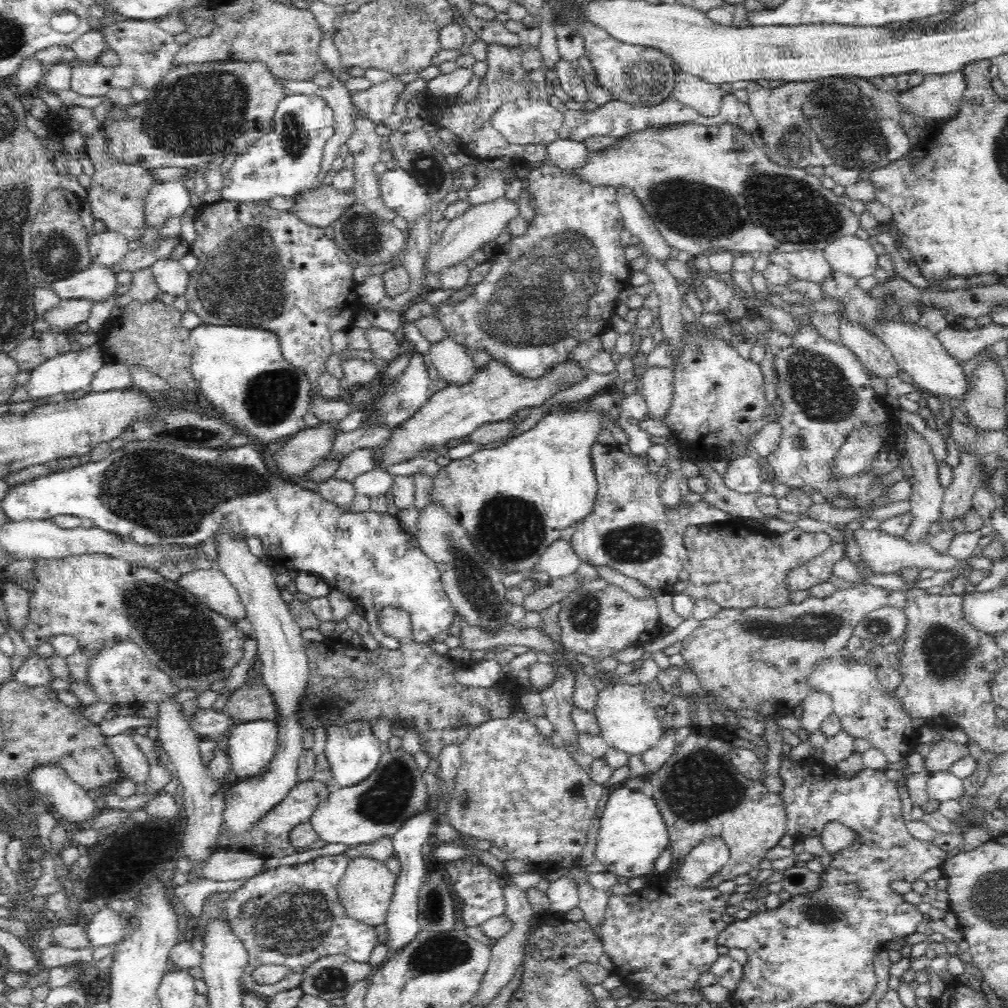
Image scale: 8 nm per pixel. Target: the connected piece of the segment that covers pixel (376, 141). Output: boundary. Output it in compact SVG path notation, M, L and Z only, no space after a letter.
M358 105L352 106L351 117L354 120L354 132L352 136L348 137L344 142L349 147L349 152L354 157L354 174L355 183L353 184L353 193L356 201L364 205L364 208L373 212L378 218L392 222L396 217L389 208L385 207L382 195L380 194L379 174L374 172L374 166L380 162L381 143L384 140L382 136L376 134L376 124L372 119L366 117L366 111L360 111Z

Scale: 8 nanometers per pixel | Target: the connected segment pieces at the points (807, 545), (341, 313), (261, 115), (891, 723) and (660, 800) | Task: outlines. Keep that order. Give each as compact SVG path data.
M729 523L703 524L687 526L683 534L683 543L688 549L687 567L690 576L686 580L684 592L695 600L709 599L724 608L778 608L790 602L790 590L785 581L785 574L797 564L809 561L822 554L834 542L825 532L807 532L794 527L780 536L764 536L763 534L746 534L741 536Z
M221 199L211 204L205 204L197 209L195 214L194 227L196 232L196 240L191 244L190 250L197 260L197 266L190 273L190 282L188 282L188 290L186 290L187 306L190 311L196 313L202 319L202 324L208 325L227 325L234 327L243 327L244 329L262 329L268 331L272 335L276 335L280 344L280 351L283 358L294 367L304 371L311 385L311 396L314 399L324 399L324 401L337 400L345 397L343 388L340 387L338 379L326 371L326 361L333 354L332 336L340 334L340 332L348 333L354 326L356 316L359 316L362 310L363 302L359 300L356 294L357 282L354 280L354 268L358 265L358 261L352 256L347 255L336 243L335 239L330 239L324 235L324 229L308 226L301 220L298 220L293 213L288 210L272 210L267 201L252 203L236 203L228 202Z
M218 61L204 64L175 66L170 74L150 90L148 99L134 101L128 109L125 122L112 122L109 116L101 121L100 129L110 136L110 154L128 163L146 168L189 167L222 158L228 154L238 154L248 148L260 136L274 131L274 114L280 100L289 95L282 79L263 62Z
M839 655L820 659L808 673L811 692L824 692L833 702L833 710L840 717L844 731L854 738L866 738L872 747L881 750L890 764L903 760L918 746L918 733L912 718L905 714L899 702L880 686L874 671L863 664Z
M722 726L702 727L700 730L691 732L677 746L674 754L658 772L647 775L646 779L652 784L654 801L669 832L669 843L672 848L672 865L665 871L664 879L676 879L677 871L685 864L692 850L707 839L718 837L730 849L730 858L721 870L712 874L706 883L703 883L703 887L717 888L722 882L733 881L737 876L748 875L750 870L767 858L767 854L782 840L782 836L786 835L787 815L781 797L770 794L770 790L762 779L744 776L731 763L732 750L747 745L749 744L746 740L737 737L734 732Z

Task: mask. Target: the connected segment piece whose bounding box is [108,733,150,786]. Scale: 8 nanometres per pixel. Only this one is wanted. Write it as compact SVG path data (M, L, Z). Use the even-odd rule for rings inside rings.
M120 733L108 737L108 745L112 747L112 754L118 757L120 770L135 786L144 786L150 776L150 764L131 736Z

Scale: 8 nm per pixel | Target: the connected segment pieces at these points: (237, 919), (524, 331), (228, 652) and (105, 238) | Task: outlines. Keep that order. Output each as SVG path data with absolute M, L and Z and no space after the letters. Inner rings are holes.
M344 854L316 858L296 866L278 866L246 881L245 886L236 892L209 895L204 900L202 915L198 918L198 929L189 936L199 939L204 934L203 924L210 915L226 915L232 923L233 932L248 952L242 986L264 999L300 987L304 970L319 958L345 955L356 962L368 963L378 939L375 928L348 916L339 901L337 885L348 866ZM247 905L254 908L252 915L242 911ZM262 964L289 966L292 974L288 974L278 984L260 986L253 979L252 972Z
M546 163L540 164L538 168L532 168L527 176L523 179L526 182L526 194L530 200L530 206L534 210L534 218L528 222L528 228L522 236L512 235L512 238L504 244L496 243L496 247L492 248L492 267L483 280L476 285L471 296L466 296L464 300L456 300L452 304L446 301L438 303L434 312L430 314L432 319L436 319L442 329L444 329L445 338L450 338L458 347L474 354L484 350L492 359L498 363L504 364L510 368L510 371L520 377L520 379L539 380L550 375L560 364L568 361L570 352L577 348L580 343L586 343L594 336L600 335L608 327L611 319L615 315L615 306L618 301L618 294L627 287L630 287L630 274L632 270L626 258L624 257L624 246L620 243L620 234L624 228L623 216L617 205L616 189L612 185L596 185L582 179L580 175L576 175L572 168L560 168L556 164Z
M78 553L77 555L74 554L65 557L39 558L34 561L31 585L28 590L30 597L30 602L28 602L29 610L25 616L25 623L21 628L22 638L24 638L24 642L30 646L32 654L28 654L28 656L23 659L22 665L13 673L12 681L19 682L29 687L47 686L48 681L53 679L52 673L49 671L48 666L44 663L42 658L38 655L36 656L36 653L34 654L34 650L36 650L38 646L46 644L46 642L50 643L50 640L52 640L54 636L60 636L60 634L69 634L78 639L81 645L89 648L100 648L104 641L106 641L106 643L111 643L114 639L130 639L136 641L136 644L140 645L144 653L152 659L152 663L156 663L160 669L170 671L172 679L182 687L182 690L204 692L204 690L210 688L214 681L222 680L226 682L228 678L230 678L229 670L234 668L242 659L242 648L247 634L244 634L233 622L229 622L229 620L226 620L223 616L216 614L214 611L210 611L206 605L202 605L202 603L196 599L196 596L180 586L177 581L168 580L164 575L160 575L154 567L148 567L148 565L135 566L130 563L130 561L126 561L120 557L113 557L112 555L108 555L108 553Z
M116 232L94 233L89 239L89 253L94 263L111 268L128 254L128 241Z

